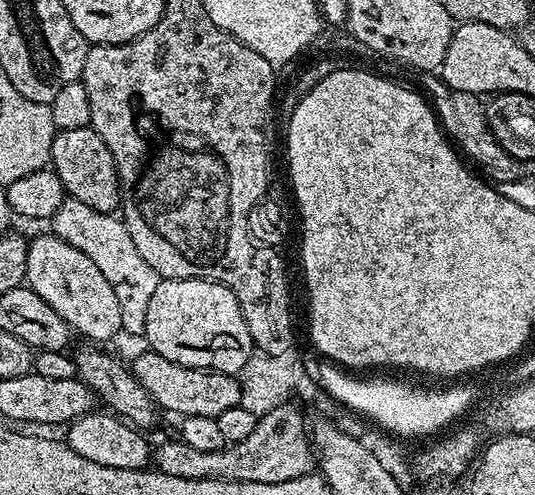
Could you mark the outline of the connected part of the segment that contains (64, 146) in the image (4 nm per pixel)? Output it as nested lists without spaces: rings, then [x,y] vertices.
[[[92,127],[58,131],[53,137],[50,158],[52,170],[60,178],[65,192],[70,198],[82,201],[95,212],[114,214],[118,210],[120,206],[120,183],[117,182],[117,165],[114,161],[114,155],[107,147],[107,143],[95,133]]]

